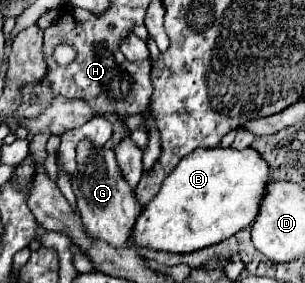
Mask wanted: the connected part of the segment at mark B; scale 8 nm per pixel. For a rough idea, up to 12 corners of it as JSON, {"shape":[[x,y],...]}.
{"shape":[[198,148],[130,240],[188,254],[254,222],[268,164]]}

